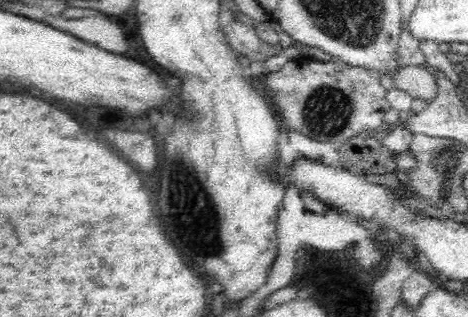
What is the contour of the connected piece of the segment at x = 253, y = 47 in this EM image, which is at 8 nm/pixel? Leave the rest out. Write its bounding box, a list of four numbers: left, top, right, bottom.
[222,19,281,62]

